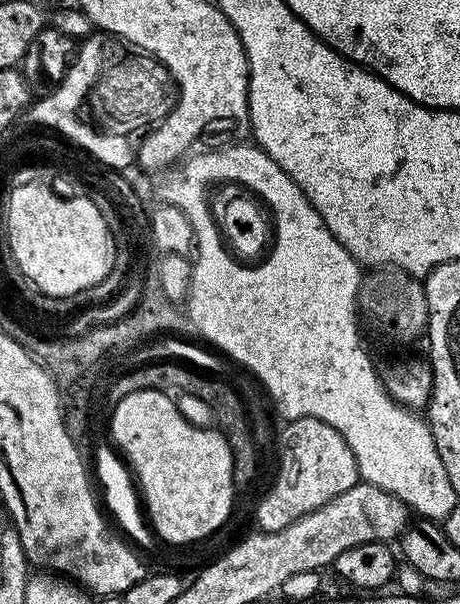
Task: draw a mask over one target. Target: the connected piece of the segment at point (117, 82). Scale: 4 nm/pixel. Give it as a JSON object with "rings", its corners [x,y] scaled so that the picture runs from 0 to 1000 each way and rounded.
{"rings":[[[317,88],[285,89],[293,91],[254,99],[243,111],[239,106],[217,123],[193,159],[193,177],[198,171],[198,184],[209,197],[204,202],[226,219],[243,224],[283,225],[285,217],[309,219],[343,205],[363,195],[363,189],[380,179],[380,169],[389,166],[380,131],[350,101]]]}

